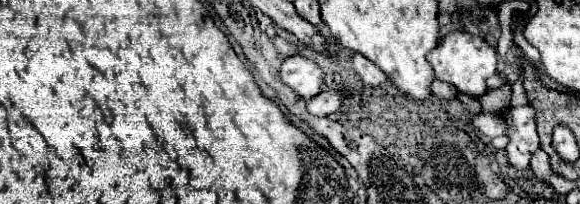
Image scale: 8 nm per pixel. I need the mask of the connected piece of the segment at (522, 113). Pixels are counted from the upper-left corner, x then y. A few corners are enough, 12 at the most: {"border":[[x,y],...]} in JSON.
{"border":[[510,106],[506,120],[506,160],[530,168],[538,150],[536,112]]}

